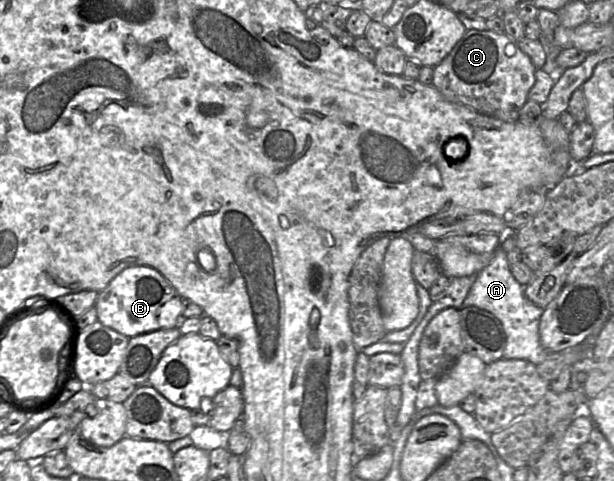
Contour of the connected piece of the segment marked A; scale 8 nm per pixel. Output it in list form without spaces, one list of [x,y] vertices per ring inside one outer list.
[[[498,247],[493,260],[476,274],[475,281],[461,307],[475,306],[493,314],[502,324],[506,334],[504,359],[522,359],[535,365],[549,359],[550,353],[544,349],[539,338],[539,324],[544,309],[535,305],[524,294],[525,287],[513,277],[507,253]]]

